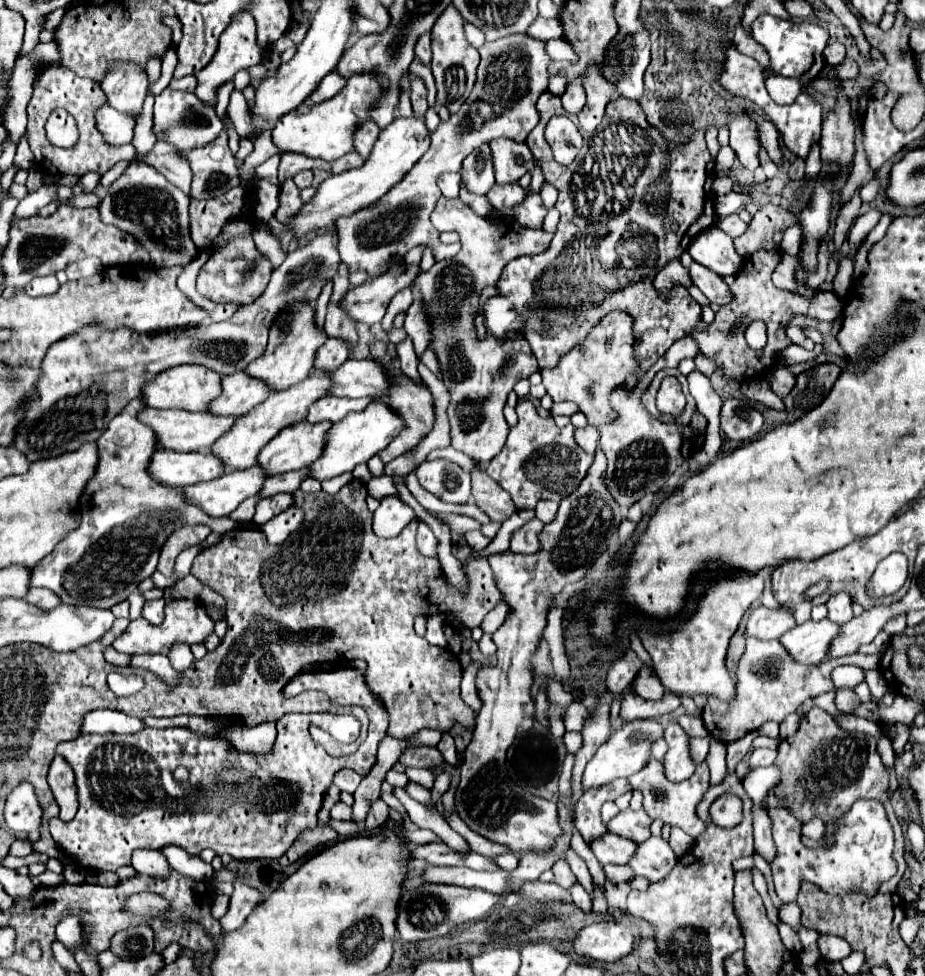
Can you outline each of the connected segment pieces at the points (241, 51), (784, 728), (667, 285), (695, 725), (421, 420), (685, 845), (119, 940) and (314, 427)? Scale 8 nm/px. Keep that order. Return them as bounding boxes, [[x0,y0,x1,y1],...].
[[194,13,260,107],[779,712,801,740],[652,261,692,295],[678,715,708,737],[370,341,436,463],[668,827,694,857],[110,925,154,959],[258,421,330,475]]

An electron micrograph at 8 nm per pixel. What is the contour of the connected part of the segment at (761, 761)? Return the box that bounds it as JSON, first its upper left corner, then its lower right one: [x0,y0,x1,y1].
[748,749,768,771]

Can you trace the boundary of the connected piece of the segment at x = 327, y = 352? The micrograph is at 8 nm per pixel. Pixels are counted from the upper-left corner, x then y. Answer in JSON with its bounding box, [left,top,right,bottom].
[314,339,350,371]

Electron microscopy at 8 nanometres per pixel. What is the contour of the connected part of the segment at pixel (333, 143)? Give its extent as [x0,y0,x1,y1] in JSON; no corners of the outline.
[272,75,386,161]

